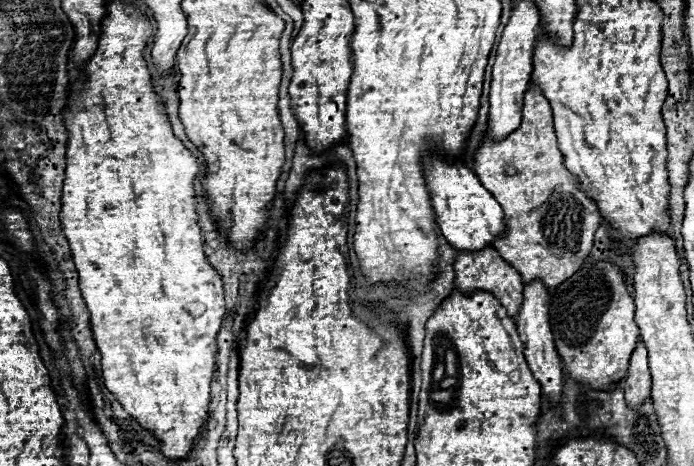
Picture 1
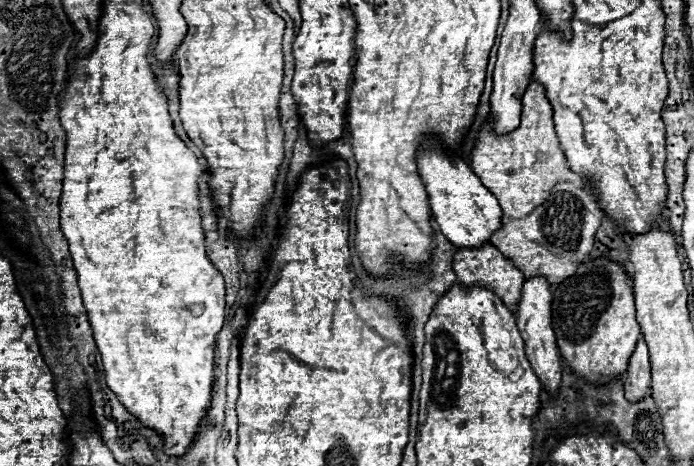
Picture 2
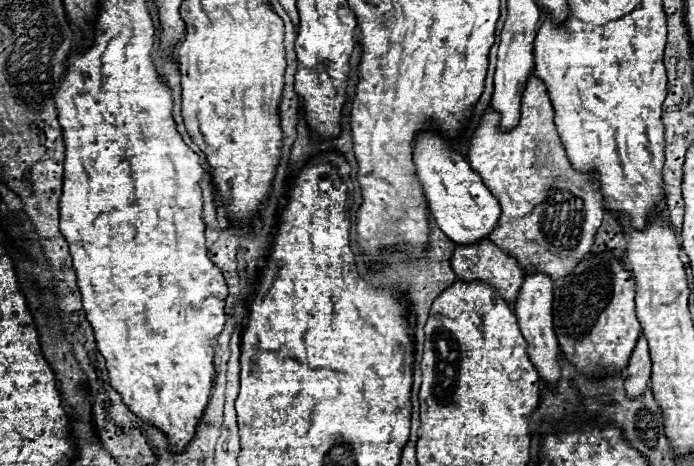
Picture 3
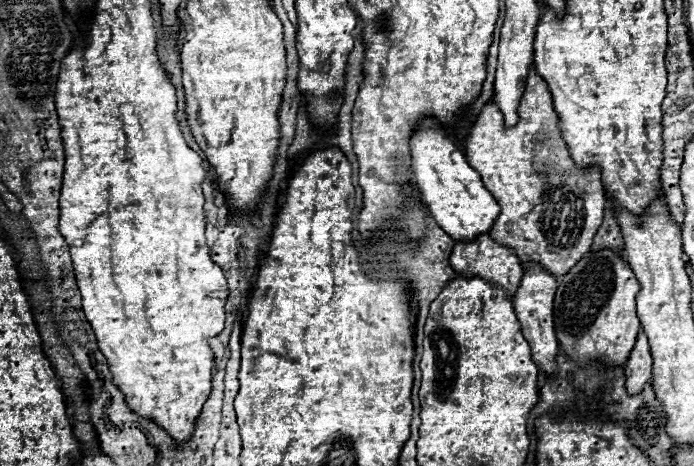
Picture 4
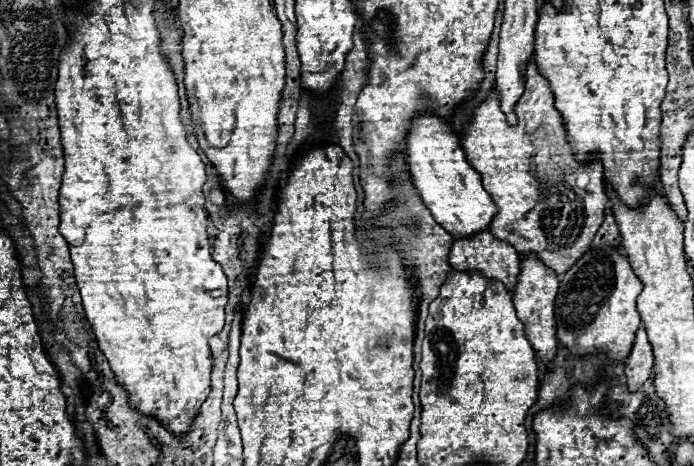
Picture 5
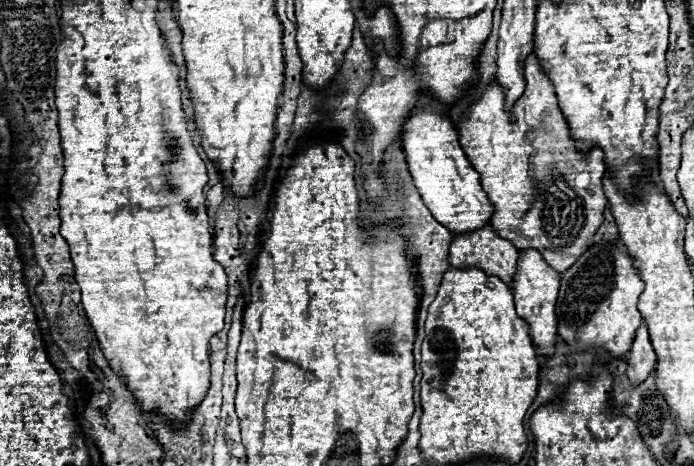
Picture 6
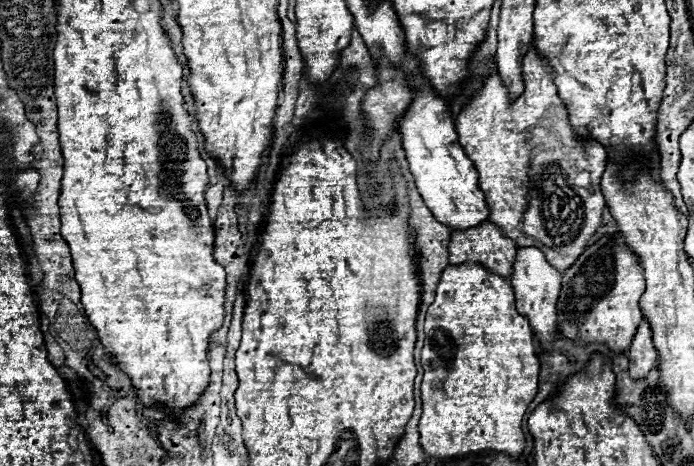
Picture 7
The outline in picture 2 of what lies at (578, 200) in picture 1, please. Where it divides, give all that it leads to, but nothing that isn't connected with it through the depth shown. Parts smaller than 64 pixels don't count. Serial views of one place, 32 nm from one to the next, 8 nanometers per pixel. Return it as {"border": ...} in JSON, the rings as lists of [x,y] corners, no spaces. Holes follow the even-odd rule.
{"border":[[[530,82],[528,90],[522,96],[522,122],[514,132],[496,136],[492,132],[490,118],[486,120],[472,150],[472,170],[478,174],[482,184],[498,198],[504,212],[502,228],[490,238],[490,242],[498,246],[498,250],[502,250],[502,254],[506,254],[506,258],[510,258],[520,268],[524,278],[530,280],[532,276],[544,276],[552,284],[558,284],[574,274],[584,256],[592,250],[594,234],[604,214],[598,206],[598,200],[588,190],[582,190],[584,180],[568,170],[564,152],[560,150],[554,132],[552,106],[538,82]]]}

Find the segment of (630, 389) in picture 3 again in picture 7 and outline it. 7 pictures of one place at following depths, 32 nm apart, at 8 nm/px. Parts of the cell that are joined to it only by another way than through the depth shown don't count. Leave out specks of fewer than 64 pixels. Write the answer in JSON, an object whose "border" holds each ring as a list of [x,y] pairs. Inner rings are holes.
{"border":[[[642,320],[642,324],[636,330],[636,336],[628,350],[628,360],[630,360],[628,372],[632,378],[644,378],[656,366],[658,354],[654,350],[650,326],[646,320]]]}

